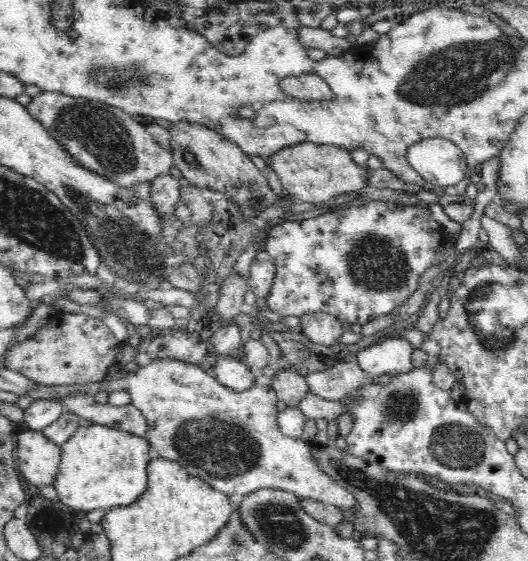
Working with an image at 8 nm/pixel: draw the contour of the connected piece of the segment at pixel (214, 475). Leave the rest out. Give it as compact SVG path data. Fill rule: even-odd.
M153 360L149 365L140 367L126 378L109 382L88 382L80 385L44 386L31 391L30 397L36 400L62 400L66 395L96 395L99 391L125 389L130 393L131 404L140 409L148 419L148 441L154 446L158 458L176 461L188 470L192 476L203 480L217 492L226 496L255 493L260 489L286 490L300 498L314 499L337 508L349 508L358 511L355 496L337 485L311 459L307 443L301 439L292 439L283 435L277 425L276 402L279 400L271 377L257 372L254 385L247 390L233 390L220 384L215 376L210 376L200 367L176 360Z

